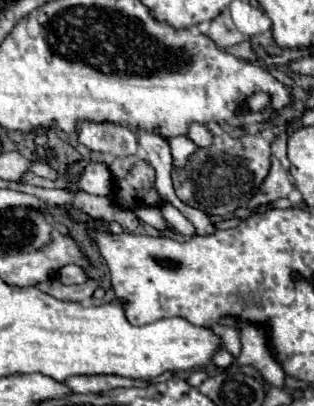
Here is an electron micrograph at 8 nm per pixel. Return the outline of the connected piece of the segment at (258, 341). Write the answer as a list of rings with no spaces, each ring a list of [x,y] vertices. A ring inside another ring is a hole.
[[[238,324],[240,326],[240,338],[244,350],[240,352],[238,358],[232,360],[232,366],[250,366],[254,368],[270,386],[284,388],[286,386],[286,374],[284,370],[276,364],[276,360],[270,356],[266,342],[264,342],[264,332],[262,328],[250,326],[250,324]]]

